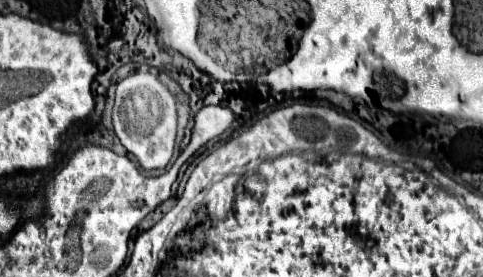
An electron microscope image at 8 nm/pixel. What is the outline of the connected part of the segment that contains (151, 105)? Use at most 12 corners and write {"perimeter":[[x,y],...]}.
{"perimeter":[[151,73],[117,85],[113,129],[145,171],[163,169],[175,97]]}

